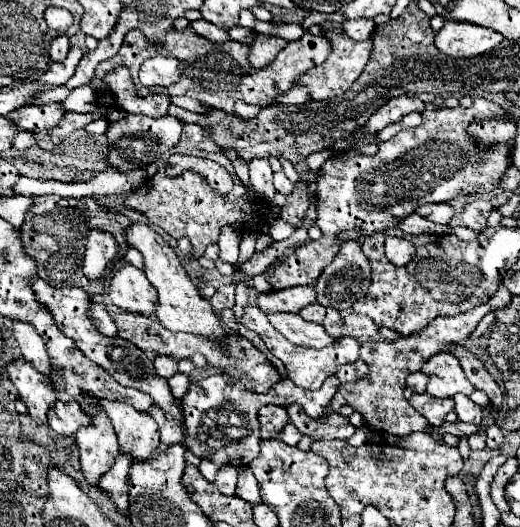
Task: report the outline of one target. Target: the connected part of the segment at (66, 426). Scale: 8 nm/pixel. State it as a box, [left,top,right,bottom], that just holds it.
[48,400,90,438]

